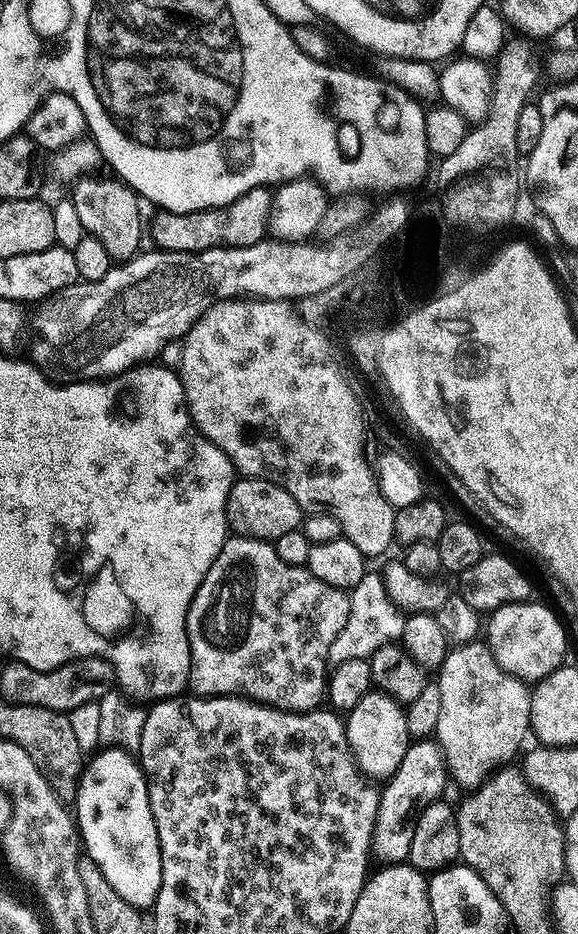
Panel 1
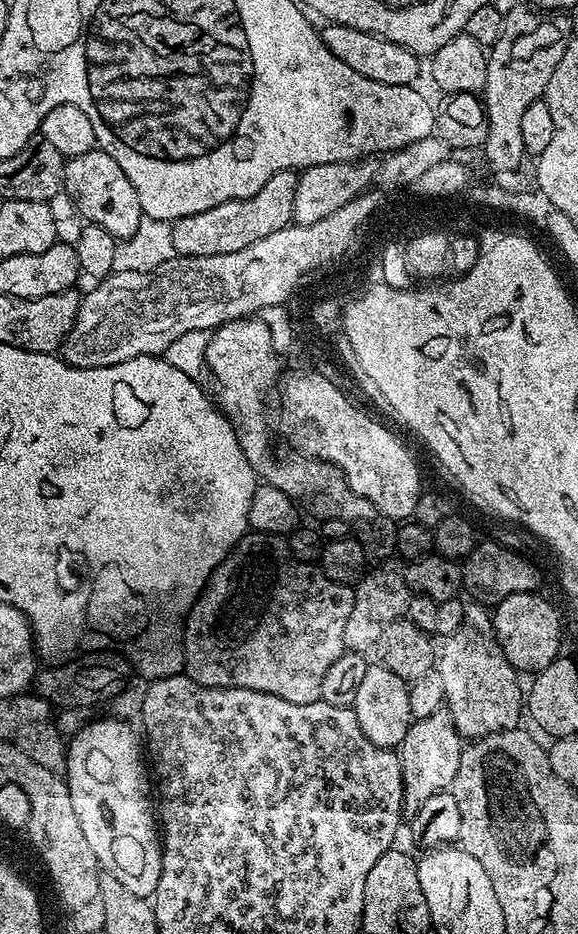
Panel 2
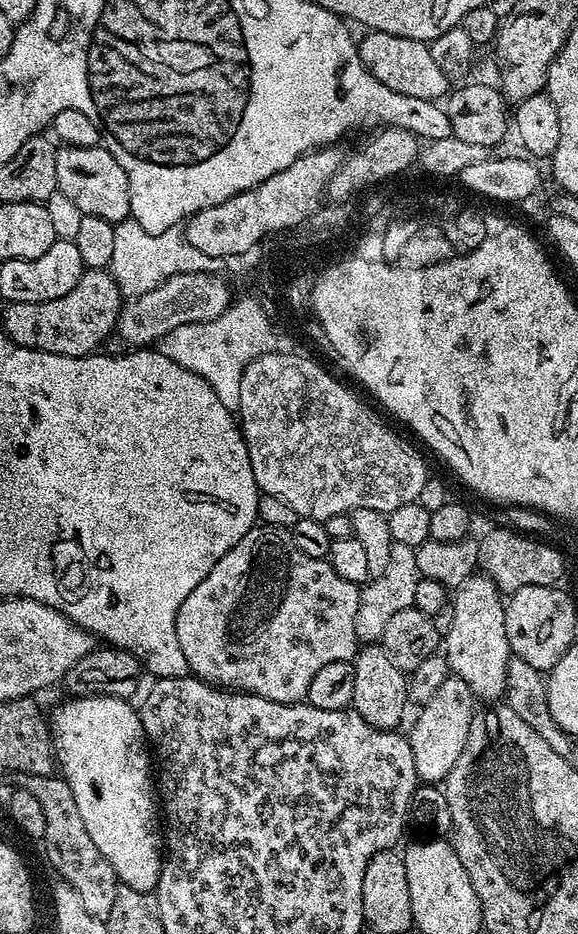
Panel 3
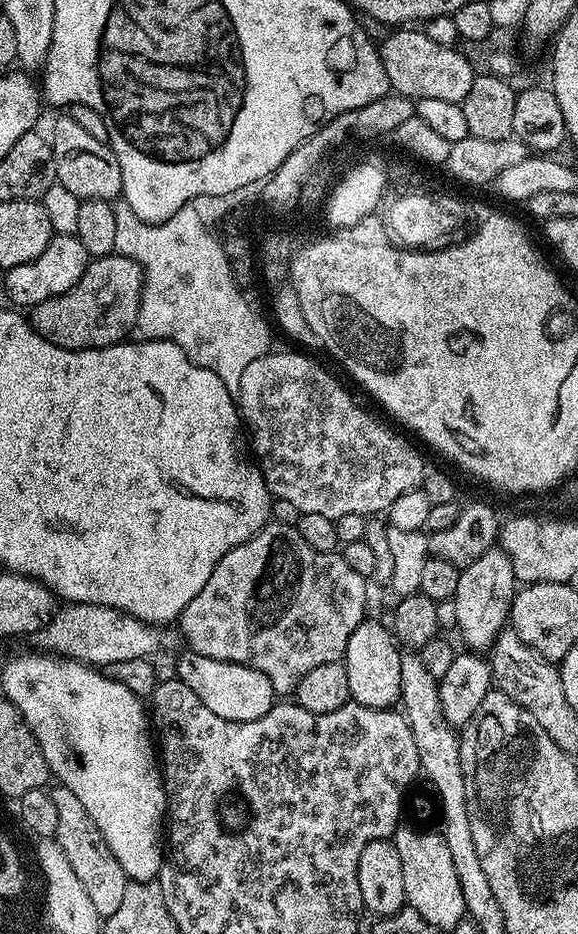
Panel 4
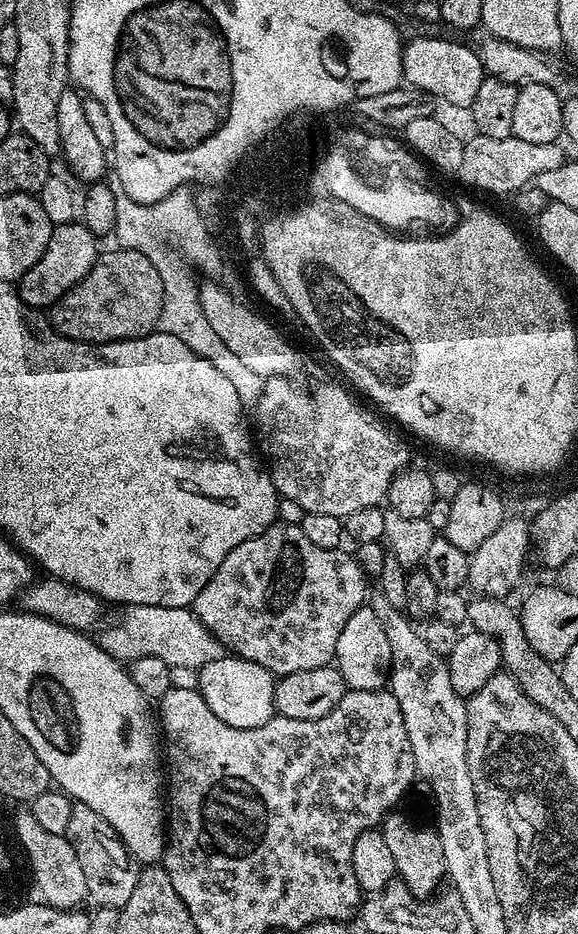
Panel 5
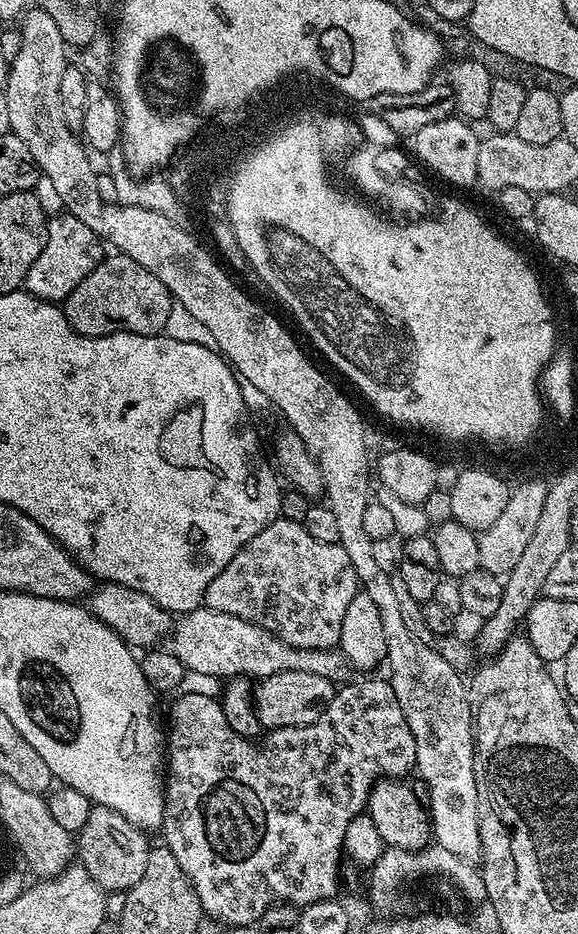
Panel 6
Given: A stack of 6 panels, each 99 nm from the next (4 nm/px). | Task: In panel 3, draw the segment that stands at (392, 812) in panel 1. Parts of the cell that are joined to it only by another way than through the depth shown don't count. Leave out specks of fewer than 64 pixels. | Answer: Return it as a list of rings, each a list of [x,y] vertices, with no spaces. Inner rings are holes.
[[[449,674],[446,682],[442,682],[442,687],[434,694],[434,698],[430,698],[430,702],[423,704],[417,711],[420,713],[417,714],[416,721],[412,724],[412,732],[407,733],[410,750],[414,750],[414,770],[417,781],[428,786],[436,786],[448,777],[450,770],[454,770],[454,762],[458,762],[458,758],[462,758],[462,750],[466,746],[474,723],[472,703],[474,703],[474,697],[470,686],[466,682],[462,682],[460,676]]]

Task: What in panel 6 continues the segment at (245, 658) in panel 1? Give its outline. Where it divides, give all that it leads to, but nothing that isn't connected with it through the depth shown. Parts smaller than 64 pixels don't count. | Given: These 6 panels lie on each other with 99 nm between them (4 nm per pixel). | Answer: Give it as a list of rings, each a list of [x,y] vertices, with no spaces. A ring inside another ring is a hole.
[[[278,518],[270,522],[266,530],[254,534],[254,538],[250,538],[250,542],[246,542],[246,546],[242,546],[234,558],[230,558],[226,570],[222,570],[222,574],[210,582],[204,595],[204,604],[222,614],[234,614],[254,622],[295,648],[322,650],[339,645],[342,622],[357,591],[356,571],[354,566],[350,566],[350,558],[339,543],[317,542],[310,538],[310,534],[306,534],[303,524]]]

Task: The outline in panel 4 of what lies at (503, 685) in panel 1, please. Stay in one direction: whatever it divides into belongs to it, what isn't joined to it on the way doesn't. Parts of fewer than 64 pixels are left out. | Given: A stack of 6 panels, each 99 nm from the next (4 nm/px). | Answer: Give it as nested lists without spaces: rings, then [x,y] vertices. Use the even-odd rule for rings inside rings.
[[[493,546],[470,566],[460,569],[455,602],[458,606],[456,628],[469,649],[484,654],[491,649],[499,632],[504,631],[512,615],[512,603],[518,591],[518,581],[510,558],[498,546]]]

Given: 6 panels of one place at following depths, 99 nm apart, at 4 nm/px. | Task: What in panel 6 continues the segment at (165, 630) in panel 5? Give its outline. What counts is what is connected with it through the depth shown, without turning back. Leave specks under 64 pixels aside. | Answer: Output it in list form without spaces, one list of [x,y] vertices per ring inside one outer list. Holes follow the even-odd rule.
[[[207,606],[184,612],[175,621],[174,631],[167,637],[166,648],[174,654],[174,658],[178,658],[178,662],[182,662],[185,670],[221,678],[263,678],[275,672],[306,670],[306,674],[319,674],[333,682],[344,682],[349,679],[350,673],[348,659],[336,648],[295,648],[254,622],[234,614],[222,614]]]

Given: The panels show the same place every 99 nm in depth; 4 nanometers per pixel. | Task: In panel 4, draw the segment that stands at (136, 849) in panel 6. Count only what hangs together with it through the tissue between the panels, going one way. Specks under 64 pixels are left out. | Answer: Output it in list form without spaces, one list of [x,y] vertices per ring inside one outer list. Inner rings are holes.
[[[56,786],[51,789],[54,807],[58,810],[58,830],[55,834],[55,841],[62,846],[62,854],[66,854],[66,862],[70,862],[74,874],[86,886],[86,894],[90,894],[90,902],[94,902],[94,910],[102,918],[114,914],[118,910],[122,898],[126,895],[126,886],[130,883],[128,875],[118,866],[118,858],[106,846],[106,838],[102,838],[102,830],[94,826],[94,818],[86,814],[86,806],[78,802],[78,794],[74,790],[63,786]]]

